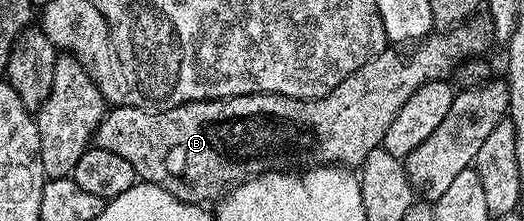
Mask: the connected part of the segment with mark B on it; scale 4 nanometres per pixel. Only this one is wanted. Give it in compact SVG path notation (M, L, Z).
M472 17L458 27L439 29L427 36L414 48L408 59L384 49L374 55L361 69L349 73L337 89L325 93L320 99L294 99L284 95L238 95L232 99L202 99L186 103L168 111L146 111L136 107L112 106L95 130L94 142L117 157L125 157L133 165L136 176L142 182L156 183L161 189L173 193L186 203L200 205L218 201L231 188L247 179L264 175L267 171L310 169L328 165L358 168L382 144L393 117L413 97L423 83L435 79L446 80L465 59L484 54L487 42L492 42L493 32L486 18Z

